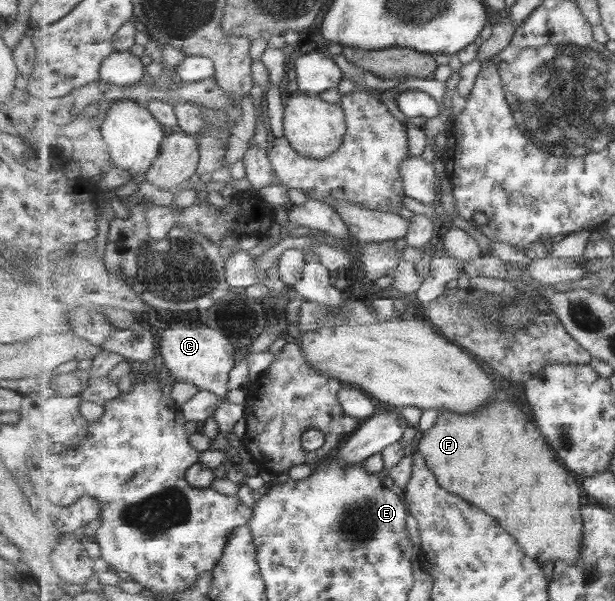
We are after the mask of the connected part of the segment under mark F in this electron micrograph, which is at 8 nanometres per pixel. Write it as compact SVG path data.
M495 398L491 404L472 413L461 414L447 410L439 411L435 424L421 432L418 452L431 466L439 482L443 482L445 490L461 498L475 502L481 510L495 516L509 534L517 538L517 542L526 551L527 556L534 558L542 565L544 562L564 560L574 563L582 550L584 527L581 518L581 488L577 484L577 476L569 472L565 465L557 462L557 456L547 444L545 436L537 430L535 424L527 420L521 408L509 400Z

